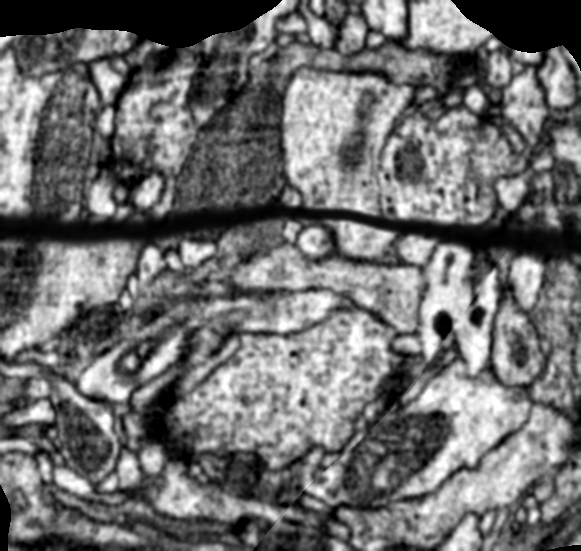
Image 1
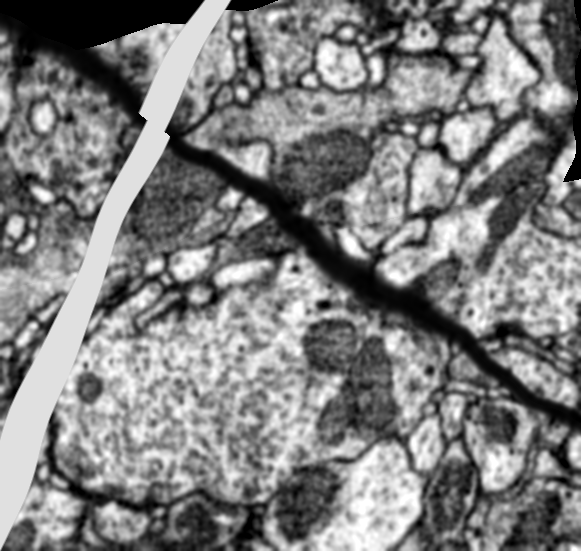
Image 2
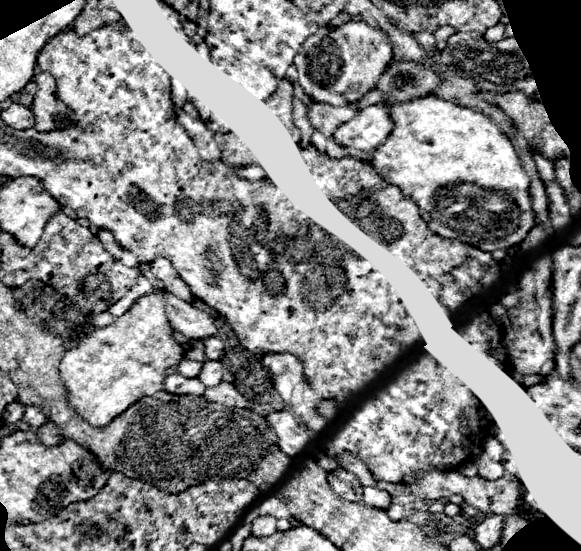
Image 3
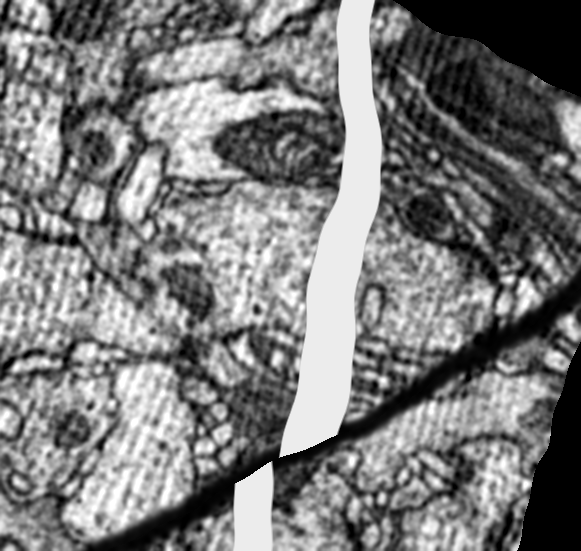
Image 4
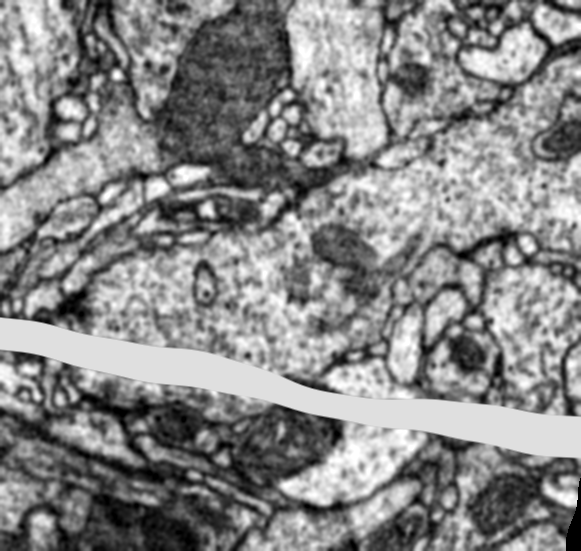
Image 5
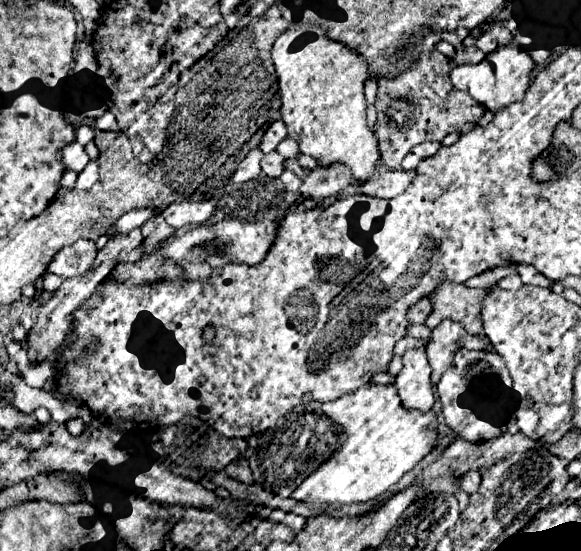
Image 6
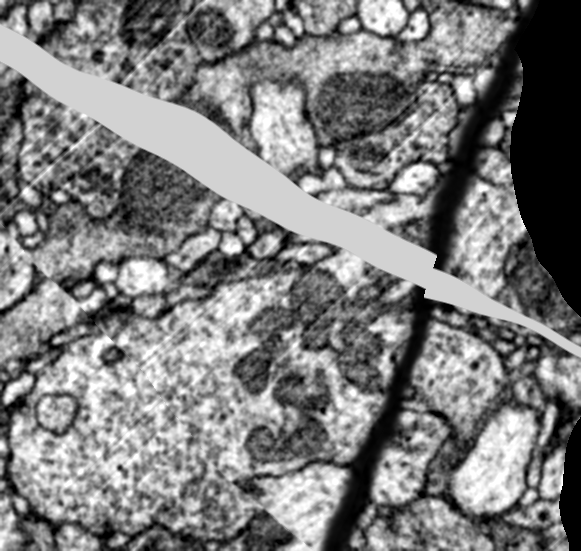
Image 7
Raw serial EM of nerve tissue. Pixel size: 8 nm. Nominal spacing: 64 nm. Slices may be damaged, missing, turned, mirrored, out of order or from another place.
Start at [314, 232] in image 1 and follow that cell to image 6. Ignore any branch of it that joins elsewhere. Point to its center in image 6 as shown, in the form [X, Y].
[327, 181]

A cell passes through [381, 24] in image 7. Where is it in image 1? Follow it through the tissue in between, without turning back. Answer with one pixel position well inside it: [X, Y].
[383, 11]

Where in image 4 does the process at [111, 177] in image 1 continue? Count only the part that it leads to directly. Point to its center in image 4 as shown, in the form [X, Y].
[371, 535]

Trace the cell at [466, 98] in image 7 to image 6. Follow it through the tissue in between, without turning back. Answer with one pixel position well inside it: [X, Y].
[499, 35]

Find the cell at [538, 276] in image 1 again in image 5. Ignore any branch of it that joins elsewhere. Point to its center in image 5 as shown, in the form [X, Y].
[449, 308]

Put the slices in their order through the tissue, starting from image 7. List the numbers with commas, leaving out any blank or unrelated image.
7, 2, 3, 6, 5, 4, 1

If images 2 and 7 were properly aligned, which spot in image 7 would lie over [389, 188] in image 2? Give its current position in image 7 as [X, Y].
[433, 130]

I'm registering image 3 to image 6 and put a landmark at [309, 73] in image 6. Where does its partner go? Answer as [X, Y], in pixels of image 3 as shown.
[99, 384]

